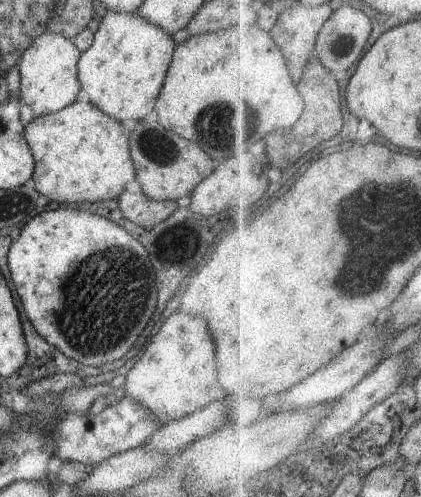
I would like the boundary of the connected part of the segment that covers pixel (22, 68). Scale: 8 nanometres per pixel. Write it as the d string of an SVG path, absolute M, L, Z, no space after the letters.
M46 31L34 39L17 62L20 73L19 100L32 108L33 115L47 115L71 105L78 96L81 82L77 73L77 62L81 52L71 39L64 35Z

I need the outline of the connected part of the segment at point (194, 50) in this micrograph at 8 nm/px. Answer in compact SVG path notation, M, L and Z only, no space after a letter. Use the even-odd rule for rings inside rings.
M250 22L215 33L190 36L175 46L155 110L157 122L164 128L194 141L210 158L220 162L238 153L254 151L254 144L264 140L270 132L295 127L306 105L283 47L272 32L264 30L257 22Z

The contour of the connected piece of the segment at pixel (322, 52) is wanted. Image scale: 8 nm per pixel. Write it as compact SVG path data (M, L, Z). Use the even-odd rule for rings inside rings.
M345 3L332 15L331 20L320 33L316 54L336 74L348 72L358 60L362 60L364 57L364 50L366 50L366 44L368 44L372 32L374 32L374 22L368 13L352 4Z

